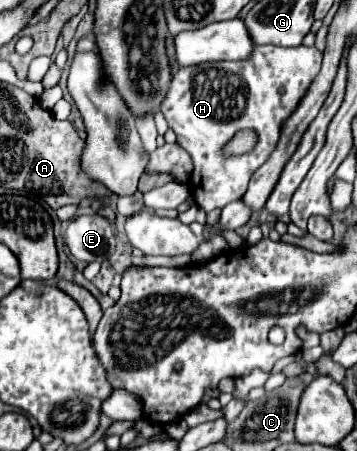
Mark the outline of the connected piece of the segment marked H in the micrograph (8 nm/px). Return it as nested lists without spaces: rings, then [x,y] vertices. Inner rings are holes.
[[[258,46],[246,62],[204,62],[176,72],[160,112],[176,132],[178,144],[194,162],[188,188],[204,212],[224,208],[228,202],[240,200],[246,194],[252,172],[274,152],[284,122],[306,96],[320,72],[320,62],[322,52],[318,48]],[[240,130],[256,132],[258,142],[254,150],[240,156],[224,154],[224,146]]]

